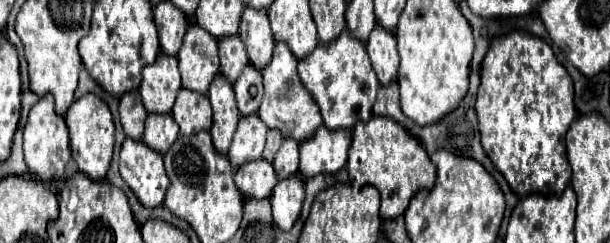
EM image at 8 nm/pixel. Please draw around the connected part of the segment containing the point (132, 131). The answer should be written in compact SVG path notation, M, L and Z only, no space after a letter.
M138 90L126 92L120 96L120 124L126 132L126 136L134 140L142 140L144 134L144 120L148 112L140 100Z

